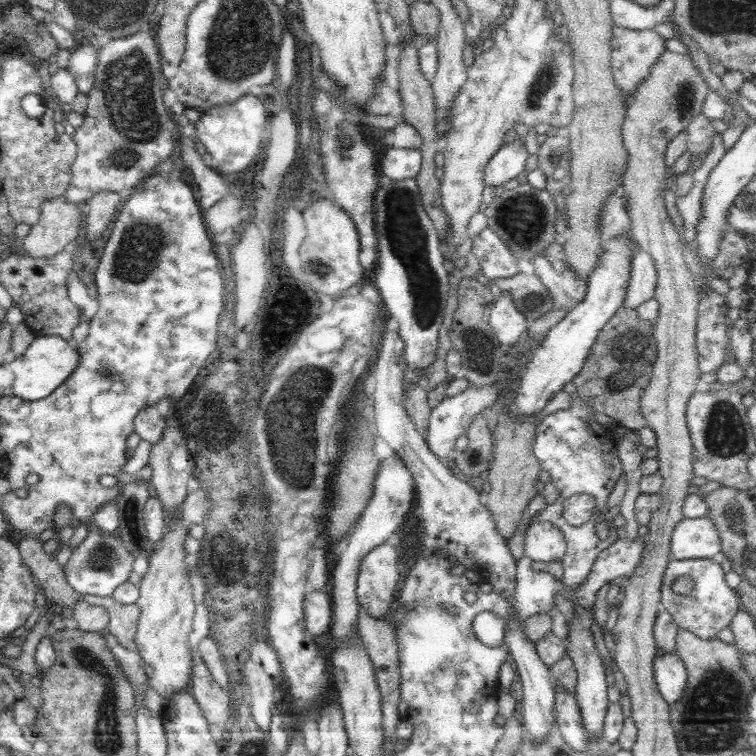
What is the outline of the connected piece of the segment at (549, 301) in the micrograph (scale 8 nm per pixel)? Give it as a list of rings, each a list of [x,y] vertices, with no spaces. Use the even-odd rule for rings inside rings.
[[[522,271],[514,277],[492,283],[501,289],[502,294],[508,292],[512,296],[514,305],[528,320],[540,318],[556,308],[548,288],[543,286],[540,278],[533,271],[530,273]]]

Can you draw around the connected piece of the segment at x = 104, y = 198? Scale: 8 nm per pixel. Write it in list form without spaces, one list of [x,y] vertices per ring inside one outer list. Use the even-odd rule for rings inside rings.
[[[100,191],[84,205],[86,211],[86,239],[95,240],[102,236],[102,232],[107,229],[112,216],[116,212],[116,207],[120,208],[120,195],[114,191]]]

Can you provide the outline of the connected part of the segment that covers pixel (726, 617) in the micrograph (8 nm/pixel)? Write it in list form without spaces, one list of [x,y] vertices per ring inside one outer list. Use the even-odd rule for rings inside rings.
[[[671,558],[664,574],[661,588],[661,608],[671,614],[678,629],[692,632],[701,640],[716,639],[722,629],[727,628],[734,619],[735,613],[741,609],[741,601],[737,593],[726,585],[724,570],[712,559],[676,560]],[[680,576],[688,576],[692,580],[692,589],[686,595],[678,595],[672,586]]]

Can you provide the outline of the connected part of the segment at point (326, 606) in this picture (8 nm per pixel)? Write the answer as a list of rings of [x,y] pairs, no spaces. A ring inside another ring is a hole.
[[[325,592],[305,594],[303,608],[306,629],[313,638],[328,635],[333,622],[331,596]]]

